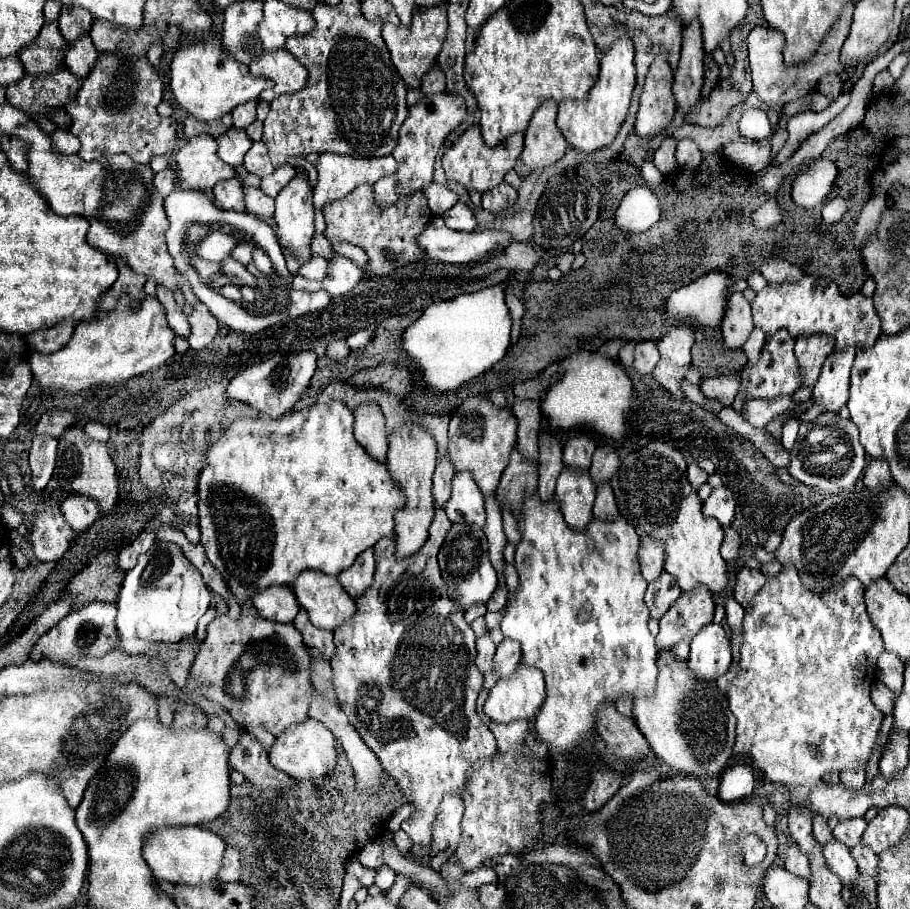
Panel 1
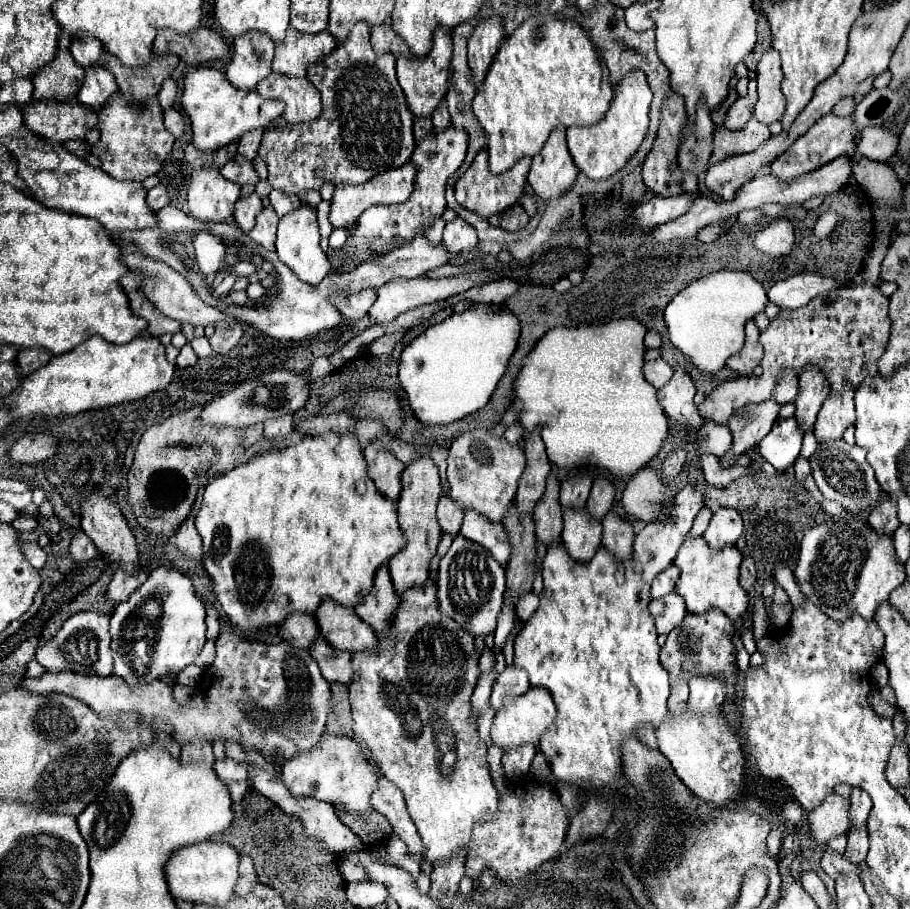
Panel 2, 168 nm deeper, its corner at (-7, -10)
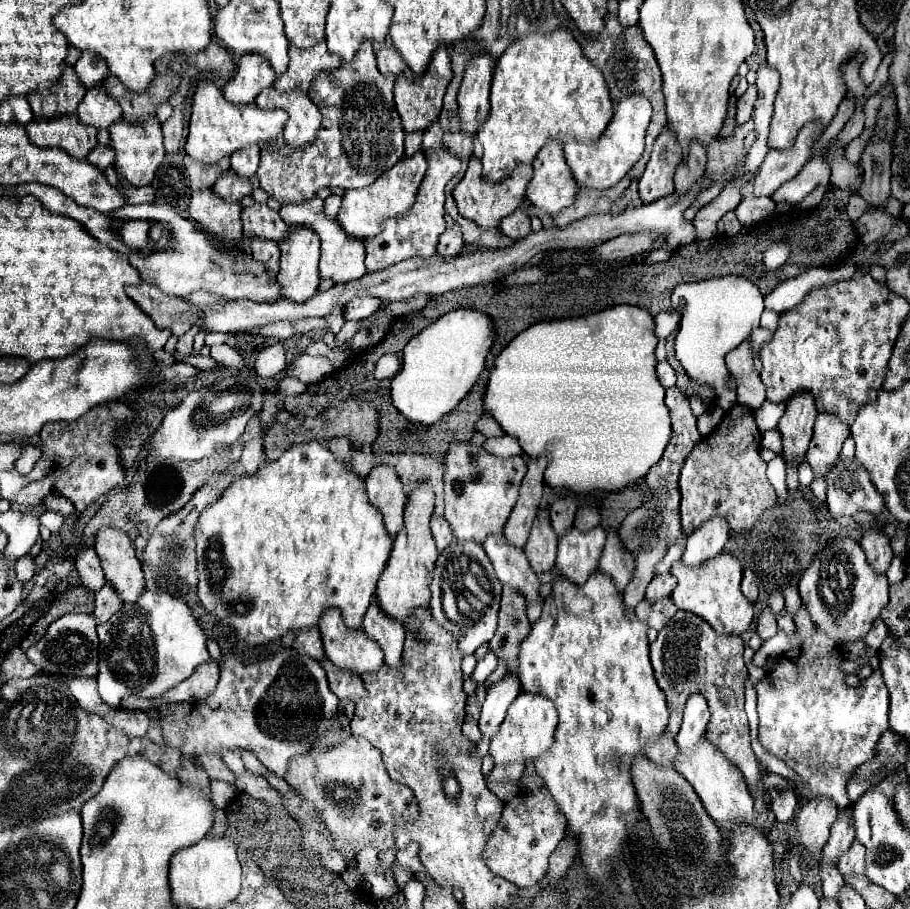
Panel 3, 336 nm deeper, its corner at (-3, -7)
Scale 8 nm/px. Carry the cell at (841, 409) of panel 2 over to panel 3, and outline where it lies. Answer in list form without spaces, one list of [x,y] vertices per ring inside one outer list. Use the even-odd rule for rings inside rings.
[[[819,412],[811,446],[807,450],[807,462],[813,468],[815,478],[825,478],[829,470],[837,464],[845,438],[849,438],[847,424],[841,424],[841,420],[829,416],[827,412]]]

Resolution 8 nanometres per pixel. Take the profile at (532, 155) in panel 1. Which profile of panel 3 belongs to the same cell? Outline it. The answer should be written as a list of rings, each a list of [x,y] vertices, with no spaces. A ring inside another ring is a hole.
[[[547,142],[533,160],[533,180],[527,188],[527,200],[549,216],[571,206],[577,196],[577,182],[569,174],[559,142]]]

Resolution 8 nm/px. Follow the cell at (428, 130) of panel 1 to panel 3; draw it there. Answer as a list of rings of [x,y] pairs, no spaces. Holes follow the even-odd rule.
[[[439,148],[437,152],[427,154],[427,162],[429,162],[429,170],[425,174],[425,180],[421,182],[417,202],[413,204],[409,216],[405,216],[401,220],[385,220],[385,228],[383,228],[381,236],[365,240],[367,272],[383,270],[383,268],[387,268],[391,264],[397,264],[401,260],[407,260],[411,256],[431,258],[433,254],[437,254],[439,236],[445,232],[445,220],[443,220],[443,214],[445,214],[445,208],[443,208],[443,204],[445,204],[445,184],[459,172],[461,162],[447,148]]]

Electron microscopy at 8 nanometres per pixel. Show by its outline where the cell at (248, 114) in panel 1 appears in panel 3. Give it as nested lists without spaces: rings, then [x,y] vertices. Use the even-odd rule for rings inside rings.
[[[251,144],[249,148],[235,152],[231,156],[231,172],[241,178],[251,178],[259,168],[259,154],[261,150],[257,144]]]

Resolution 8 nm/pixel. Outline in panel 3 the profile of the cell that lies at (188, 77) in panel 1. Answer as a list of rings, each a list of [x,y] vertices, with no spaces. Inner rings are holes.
[[[203,80],[193,96],[193,112],[185,152],[201,164],[217,164],[221,158],[231,156],[249,144],[275,142],[281,136],[285,122],[287,116],[281,110],[263,110],[255,104],[249,104],[249,108],[237,108],[237,104],[229,104],[213,82]]]

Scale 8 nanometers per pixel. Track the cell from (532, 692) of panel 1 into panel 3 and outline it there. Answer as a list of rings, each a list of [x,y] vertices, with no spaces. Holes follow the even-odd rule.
[[[521,692],[515,698],[515,702],[509,706],[497,736],[491,740],[489,756],[493,758],[495,764],[509,764],[515,760],[523,760],[523,762],[535,760],[551,750],[555,728],[557,728],[557,710],[553,708],[553,702],[543,696]]]

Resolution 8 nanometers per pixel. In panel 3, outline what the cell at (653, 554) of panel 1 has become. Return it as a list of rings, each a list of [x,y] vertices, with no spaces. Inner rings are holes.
[[[659,574],[649,582],[645,598],[649,602],[659,602],[663,598],[669,598],[673,594],[675,586],[677,586],[677,580],[675,580],[673,574]]]

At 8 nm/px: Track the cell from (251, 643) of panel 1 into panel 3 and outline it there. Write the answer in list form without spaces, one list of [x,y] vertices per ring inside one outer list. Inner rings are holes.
[[[287,648],[257,664],[243,664],[233,654],[225,654],[221,664],[221,678],[215,692],[205,702],[197,702],[191,714],[179,722],[161,724],[161,730],[165,744],[181,750],[181,754],[223,754],[223,750],[243,748],[253,752],[267,770],[277,776],[285,776],[289,760],[311,750],[317,736],[325,730],[327,722],[337,716],[337,710],[339,700],[329,690],[321,664],[297,654],[293,648]]]

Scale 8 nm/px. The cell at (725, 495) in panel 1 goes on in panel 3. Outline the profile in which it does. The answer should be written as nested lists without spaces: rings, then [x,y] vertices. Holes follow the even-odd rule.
[[[721,516],[707,520],[697,532],[693,532],[693,536],[687,538],[681,562],[685,566],[701,566],[703,562],[721,554],[727,540],[729,540],[729,526],[725,524],[725,520],[721,520]]]

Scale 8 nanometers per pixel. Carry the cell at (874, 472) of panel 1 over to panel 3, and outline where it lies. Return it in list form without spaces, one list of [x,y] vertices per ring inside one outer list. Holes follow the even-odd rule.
[[[869,530],[861,538],[861,546],[865,550],[865,556],[867,556],[867,562],[871,564],[871,568],[879,574],[885,574],[893,560],[893,550],[889,546],[889,538],[877,530]]]

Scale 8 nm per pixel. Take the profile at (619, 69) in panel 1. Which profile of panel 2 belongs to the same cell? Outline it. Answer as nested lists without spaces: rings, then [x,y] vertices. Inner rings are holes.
[[[637,69],[629,71],[617,85],[613,85],[611,107],[599,123],[567,129],[567,147],[579,171],[583,171],[589,179],[607,179],[625,167],[629,157],[641,145],[645,131],[649,127],[647,113],[649,113],[651,97],[653,95],[645,75]]]

